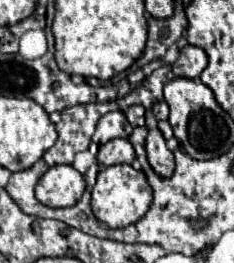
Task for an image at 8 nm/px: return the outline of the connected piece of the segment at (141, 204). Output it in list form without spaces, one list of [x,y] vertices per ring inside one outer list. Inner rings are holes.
[[[112,165],[102,169],[92,189],[92,213],[100,223],[112,229],[128,227],[134,221],[138,221],[148,211],[150,201],[152,201],[152,189],[146,181],[146,175],[142,171],[132,169],[132,165]]]

